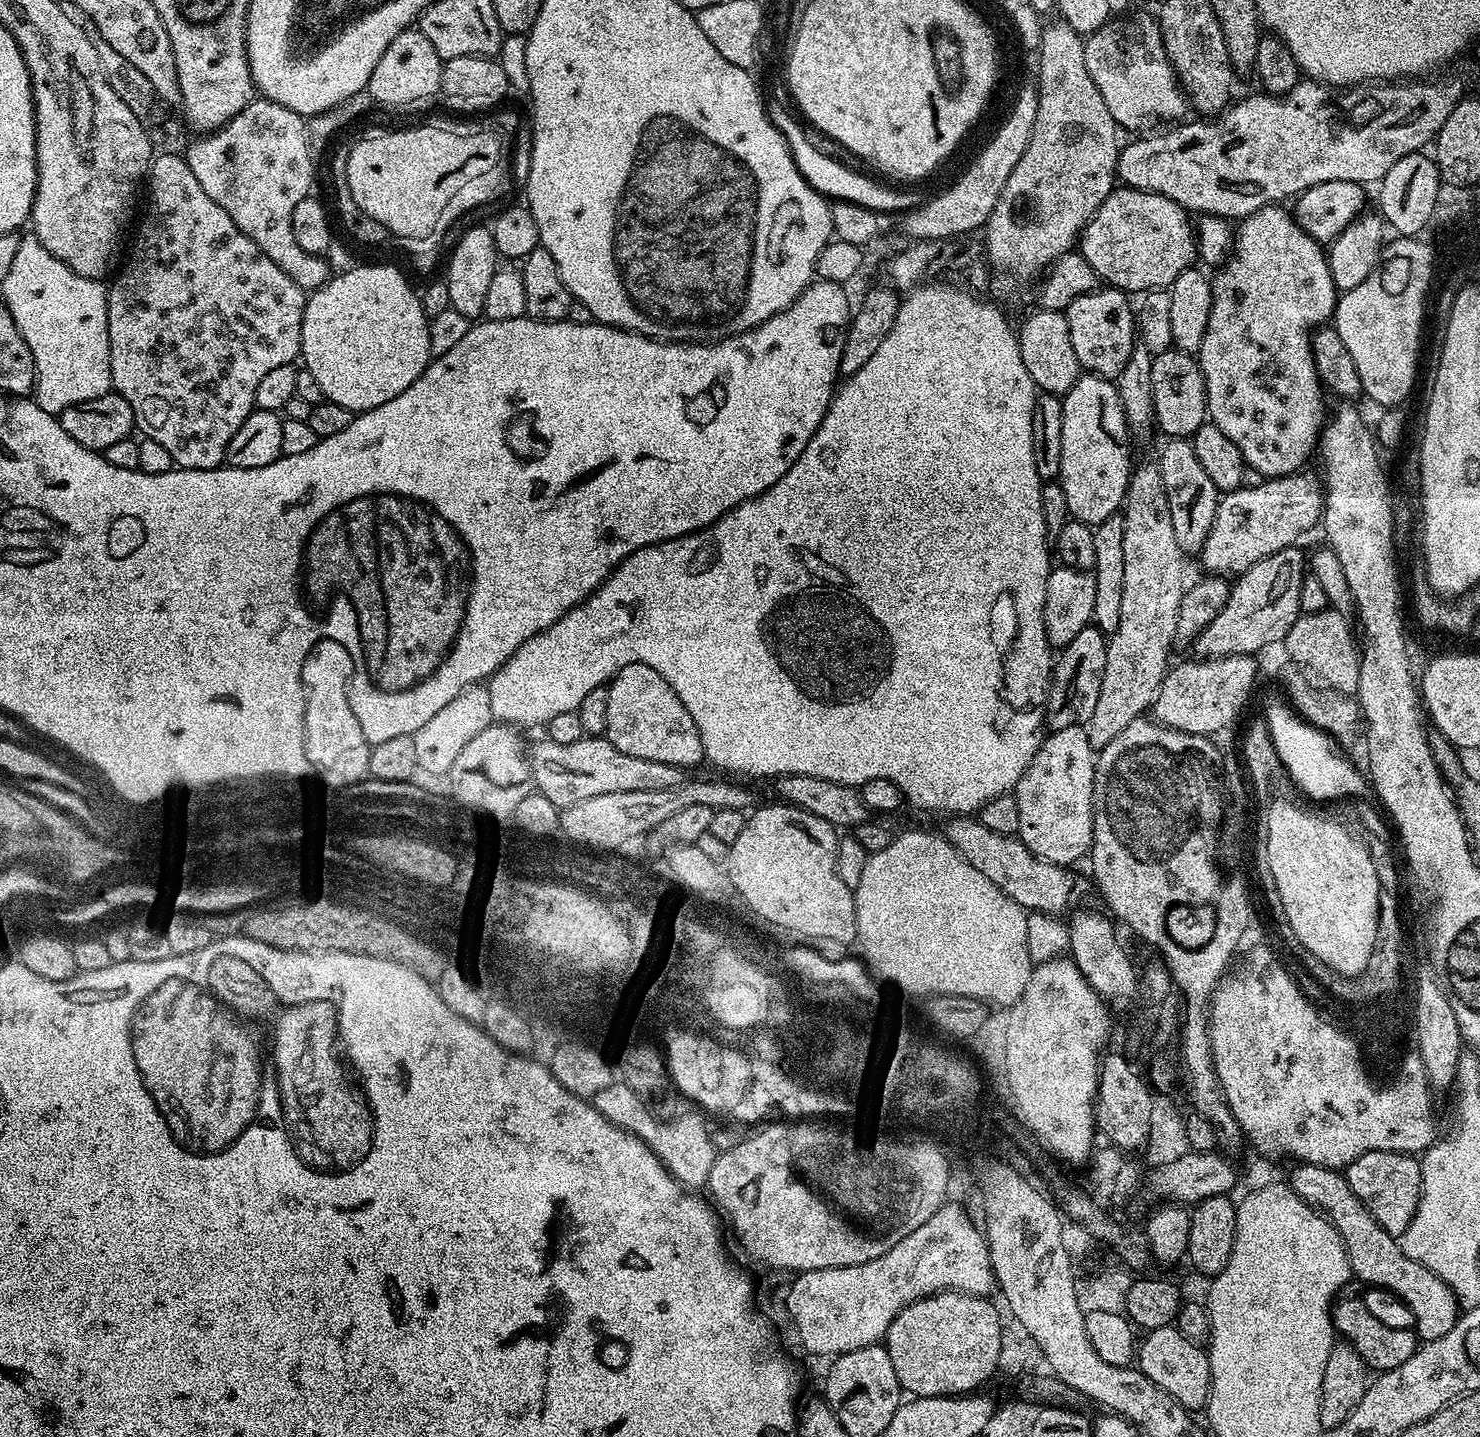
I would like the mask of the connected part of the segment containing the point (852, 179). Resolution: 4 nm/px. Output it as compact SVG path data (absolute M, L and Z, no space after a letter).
M776 104L767 109L768 117L772 124L782 134L782 138L788 143L790 154L798 166L800 173L806 178L806 182L811 188L815 188L821 196L831 198L833 201L849 200L855 204L861 204L867 208L872 208L875 212L885 214L903 213L905 210L913 207L914 199L908 192L891 192L888 188L883 188L880 184L875 184L868 176L863 176L860 172L855 172L852 168L847 168L840 160L835 160L832 156L827 156L824 152L816 149L816 144L800 129L801 121L791 116L782 105Z

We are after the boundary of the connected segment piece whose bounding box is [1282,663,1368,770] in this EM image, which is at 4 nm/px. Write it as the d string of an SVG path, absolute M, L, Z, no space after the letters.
M1289 663L1287 667L1288 669L1284 672L1282 692L1292 708L1299 713L1301 719L1331 736L1338 745L1339 751L1356 767L1360 770L1367 769L1368 737L1365 725L1362 723L1360 701L1356 699L1355 695L1328 687L1323 680L1313 676L1301 664Z

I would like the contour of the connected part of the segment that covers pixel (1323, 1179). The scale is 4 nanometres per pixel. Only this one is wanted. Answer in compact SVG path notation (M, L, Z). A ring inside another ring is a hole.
M1303 1162L1297 1163L1295 1167L1290 1186L1307 1204L1328 1217L1334 1230L1342 1238L1353 1277L1357 1281L1365 1280L1376 1288L1385 1288L1386 1291L1401 1296L1416 1319L1414 1331L1421 1341L1442 1338L1442 1334L1446 1334L1446 1330L1450 1330L1450 1326L1454 1326L1458 1319L1458 1301L1450 1286L1446 1286L1446 1282L1442 1282L1438 1274L1422 1266L1422 1262L1406 1258L1399 1239L1390 1235L1374 1218L1374 1214L1370 1214L1358 1194L1354 1194L1354 1190L1348 1185L1348 1177L1343 1171Z

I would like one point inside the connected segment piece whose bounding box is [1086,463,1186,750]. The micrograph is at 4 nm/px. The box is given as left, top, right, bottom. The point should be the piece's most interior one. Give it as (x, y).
(1153, 585)

